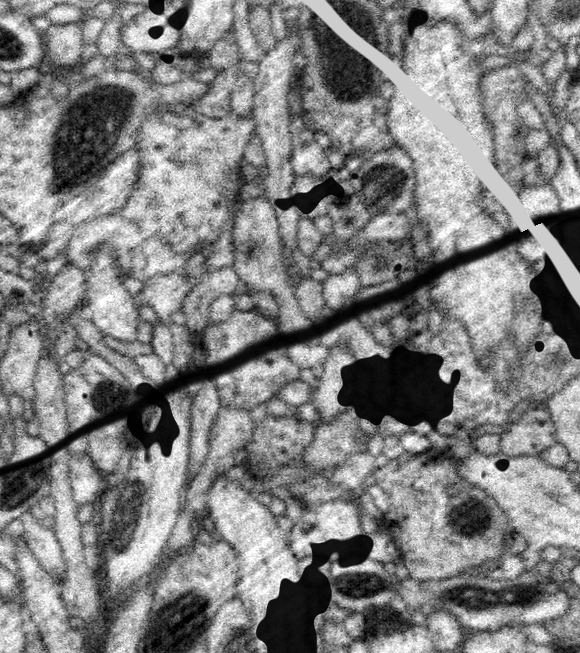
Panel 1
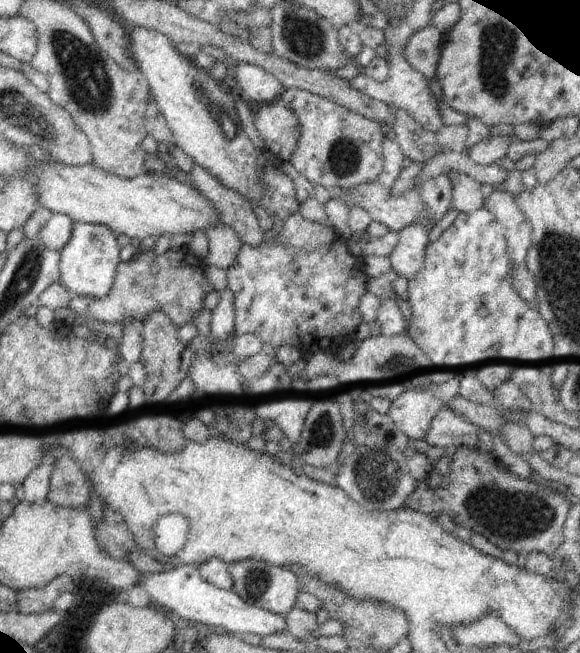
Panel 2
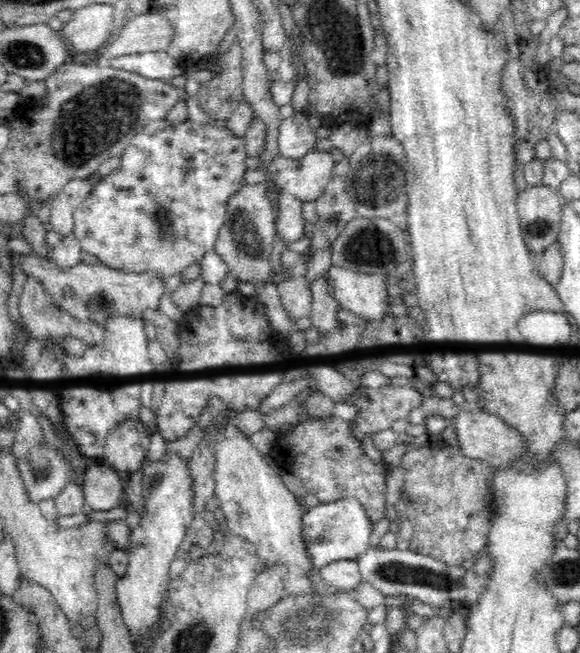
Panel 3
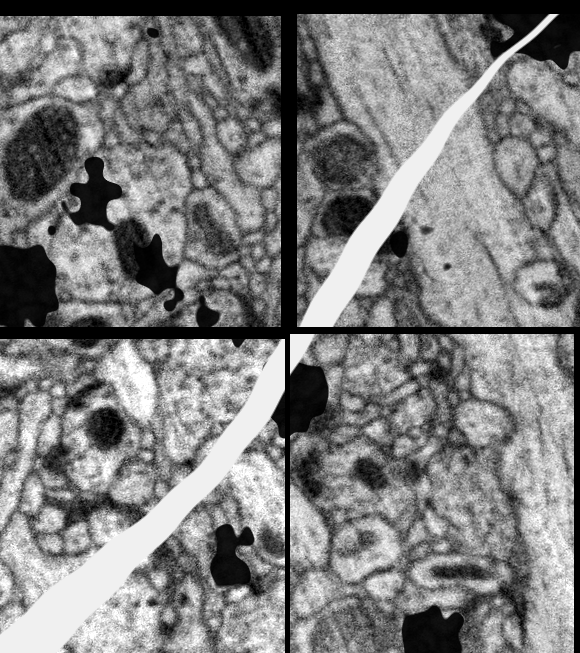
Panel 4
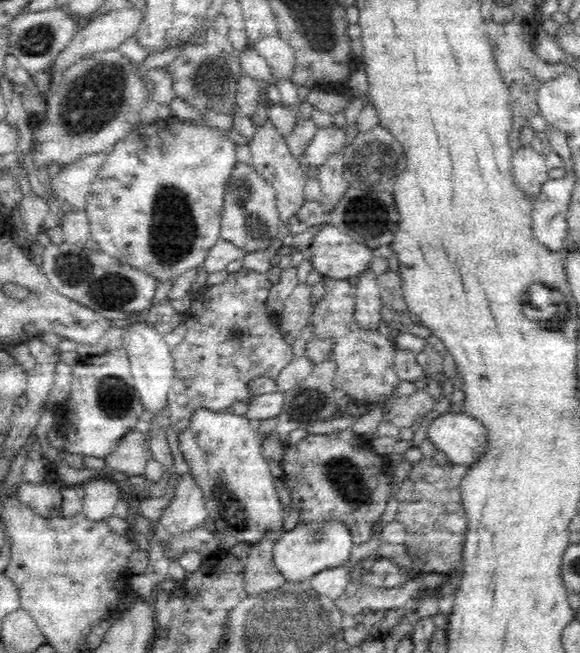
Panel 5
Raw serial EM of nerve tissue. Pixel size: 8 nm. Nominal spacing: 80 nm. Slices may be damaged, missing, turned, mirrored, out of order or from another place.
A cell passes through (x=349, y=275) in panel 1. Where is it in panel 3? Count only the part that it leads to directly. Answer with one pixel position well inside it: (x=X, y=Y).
(x=324, y=310)

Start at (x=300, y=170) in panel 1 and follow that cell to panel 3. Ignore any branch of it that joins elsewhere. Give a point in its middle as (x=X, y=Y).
(x=294, y=138)

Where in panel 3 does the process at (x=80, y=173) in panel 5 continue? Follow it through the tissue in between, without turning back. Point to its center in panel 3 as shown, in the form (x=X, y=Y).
(x=74, y=191)

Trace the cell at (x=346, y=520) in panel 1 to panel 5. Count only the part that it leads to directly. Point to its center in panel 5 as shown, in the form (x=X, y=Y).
(x=309, y=548)

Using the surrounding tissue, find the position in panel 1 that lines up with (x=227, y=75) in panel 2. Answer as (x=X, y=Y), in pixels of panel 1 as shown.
(x=93, y=517)

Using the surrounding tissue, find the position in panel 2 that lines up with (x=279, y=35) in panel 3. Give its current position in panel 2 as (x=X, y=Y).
(x=552, y=462)

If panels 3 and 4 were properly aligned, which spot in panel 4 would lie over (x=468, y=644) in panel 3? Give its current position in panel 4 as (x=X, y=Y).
(x=533, y=632)

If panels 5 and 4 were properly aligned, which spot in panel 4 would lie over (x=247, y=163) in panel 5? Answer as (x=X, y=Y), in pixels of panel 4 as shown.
(x=197, y=182)

